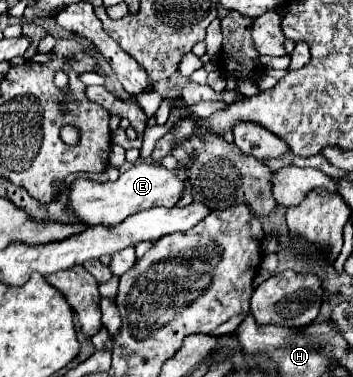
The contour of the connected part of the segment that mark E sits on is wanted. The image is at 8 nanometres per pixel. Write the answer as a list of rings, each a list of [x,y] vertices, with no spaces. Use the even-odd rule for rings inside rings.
[[[136,161],[128,171],[120,173],[120,177],[116,181],[96,183],[88,177],[78,177],[70,185],[66,207],[68,207],[68,211],[72,211],[86,225],[96,225],[96,223],[116,225],[116,223],[124,221],[128,215],[140,213],[140,211],[156,207],[156,205],[174,207],[176,201],[182,195],[186,177],[188,177],[188,173],[176,175],[176,173],[164,169],[162,165]],[[88,217],[92,217],[92,219],[88,219]]]

